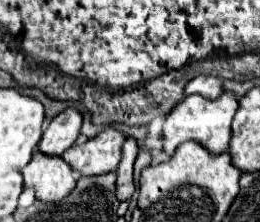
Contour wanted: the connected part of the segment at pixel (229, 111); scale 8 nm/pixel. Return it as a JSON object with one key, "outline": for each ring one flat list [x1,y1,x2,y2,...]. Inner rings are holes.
{"outline":[[223,92,221,98,215,100,215,102,209,102,199,94,187,96,185,100,177,102,165,118,165,124,163,124,163,150,171,156,181,142,193,140,193,142,203,144,205,150,209,150,211,154,223,154,229,148,231,120,235,116,237,106,239,104,237,104,237,100,231,92]]}

